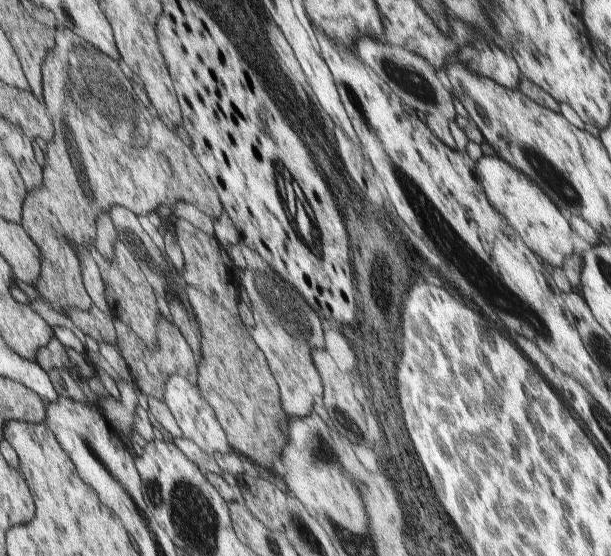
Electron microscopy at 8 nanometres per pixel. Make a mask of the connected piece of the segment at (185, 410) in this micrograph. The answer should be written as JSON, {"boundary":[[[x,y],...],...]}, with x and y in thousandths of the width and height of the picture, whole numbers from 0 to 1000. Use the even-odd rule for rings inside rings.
{"boundary":[[[282,676],[275,687],[275,709],[268,721],[280,736],[301,786],[319,795],[337,817],[350,822],[357,815],[376,817],[381,811],[373,779],[367,773],[357,743],[337,719],[329,696],[316,683],[301,680],[301,676]]]}

